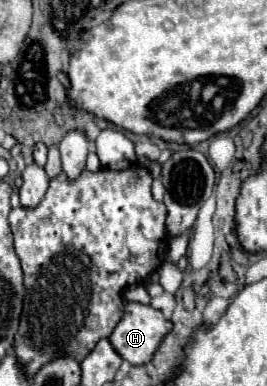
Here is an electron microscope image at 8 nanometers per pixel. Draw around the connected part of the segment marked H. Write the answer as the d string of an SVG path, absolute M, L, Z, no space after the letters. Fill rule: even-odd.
M127 302L123 320L109 336L115 352L129 364L145 364L155 354L161 338L171 330L171 322L147 304Z

